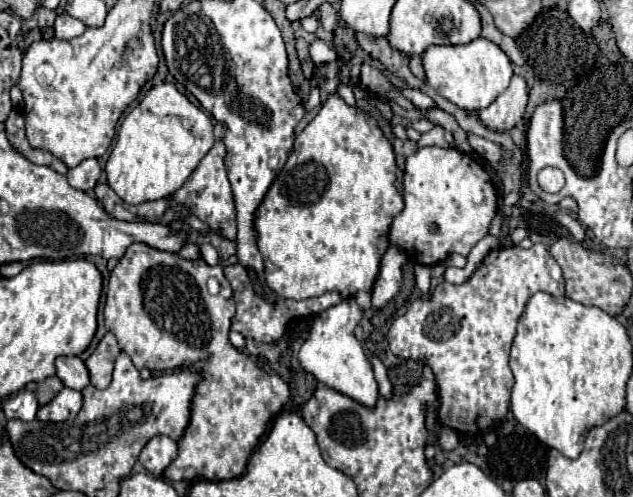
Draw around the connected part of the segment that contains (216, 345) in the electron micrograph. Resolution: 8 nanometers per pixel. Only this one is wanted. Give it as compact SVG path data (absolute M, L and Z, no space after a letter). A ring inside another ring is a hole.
M130 245L128 253L118 261L116 269L108 281L106 305L104 305L104 323L110 333L116 335L118 345L138 369L154 367L192 367L196 365L204 375L202 383L196 387L194 403L192 403L192 417L184 437L178 441L178 457L172 465L164 471L164 479L180 481L180 479L234 479L240 477L246 469L248 457L252 455L258 439L264 435L272 417L280 413L284 403L290 397L288 385L276 375L266 373L264 369L256 367L246 355L238 353L230 341L230 321L234 317L234 299L230 283L222 273L222 265L206 265L202 259L186 261L180 259L176 253L166 253L152 249L148 245ZM216 277L220 281L220 293L208 293L208 279Z

